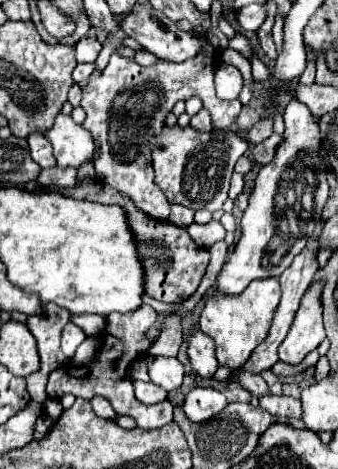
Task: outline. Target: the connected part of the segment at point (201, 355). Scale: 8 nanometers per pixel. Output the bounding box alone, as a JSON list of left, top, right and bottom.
[187,331,219,379]

